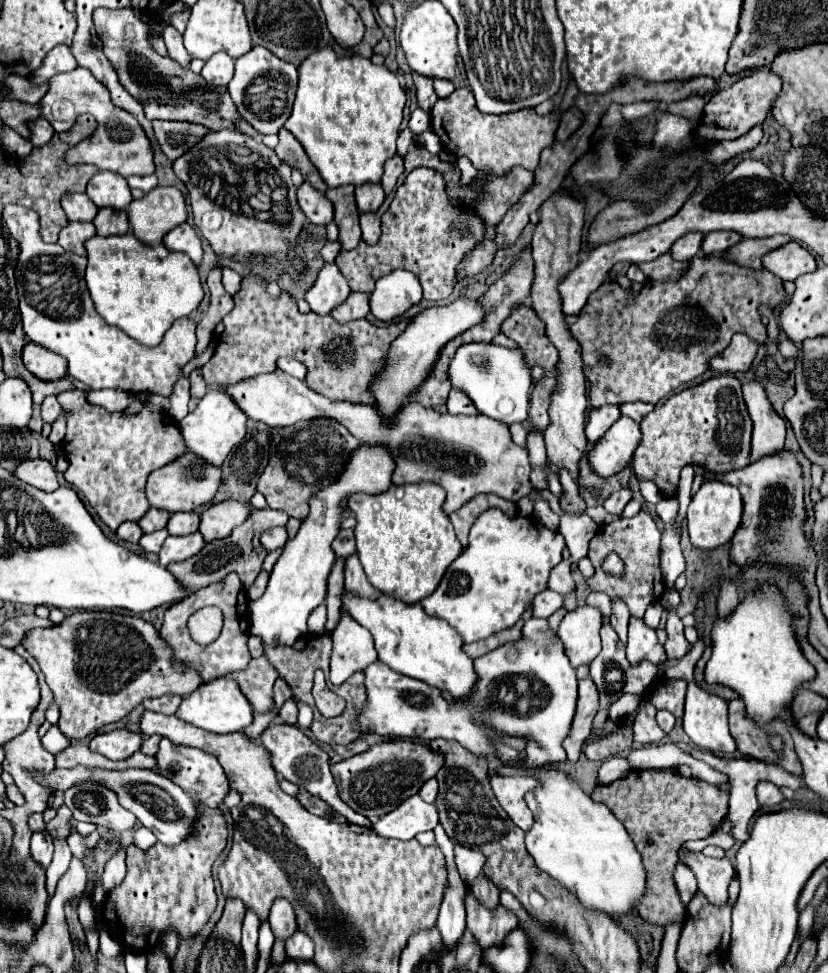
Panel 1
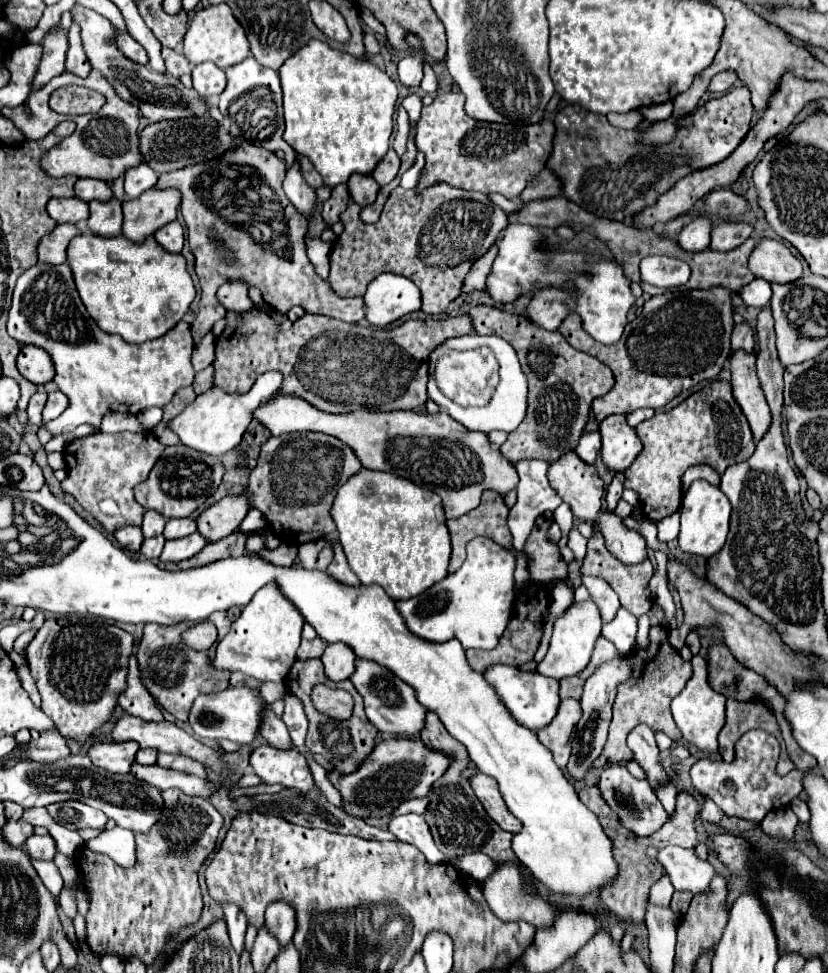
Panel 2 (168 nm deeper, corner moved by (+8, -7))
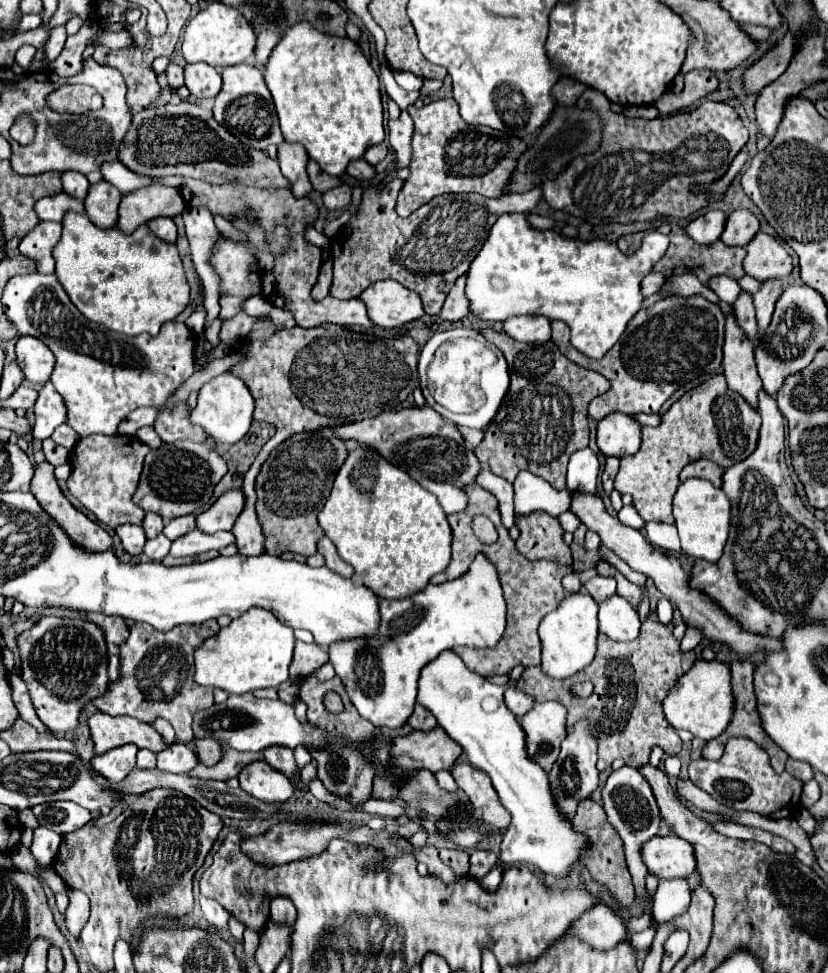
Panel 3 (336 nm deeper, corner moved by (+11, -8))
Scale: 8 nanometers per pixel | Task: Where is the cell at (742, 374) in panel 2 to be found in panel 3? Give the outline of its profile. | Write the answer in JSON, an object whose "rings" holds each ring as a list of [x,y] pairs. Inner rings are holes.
{"rings":[[[727,315],[725,345],[723,345],[723,369],[729,389],[737,391],[753,409],[757,409],[757,393],[761,379],[757,375],[753,359],[753,341],[741,333],[733,315]]]}

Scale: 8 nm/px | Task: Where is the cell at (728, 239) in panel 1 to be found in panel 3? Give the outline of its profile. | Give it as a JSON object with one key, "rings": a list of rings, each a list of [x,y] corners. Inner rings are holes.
{"rings":[[[737,209],[727,217],[725,229],[719,239],[725,245],[747,245],[757,231],[759,231],[757,217],[747,209]]]}

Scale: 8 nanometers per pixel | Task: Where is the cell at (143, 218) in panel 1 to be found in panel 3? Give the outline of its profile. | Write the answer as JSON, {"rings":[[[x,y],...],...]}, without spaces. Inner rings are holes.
{"rings":[[[151,185],[141,187],[121,199],[117,227],[131,235],[137,225],[145,225],[157,217],[175,217],[185,209],[183,197],[177,187]]]}

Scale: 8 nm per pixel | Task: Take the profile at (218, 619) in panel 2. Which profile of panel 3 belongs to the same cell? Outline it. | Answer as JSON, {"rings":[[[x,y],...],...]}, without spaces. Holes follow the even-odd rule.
{"rings":[[[215,619],[201,625],[177,625],[177,629],[167,633],[135,623],[129,639],[121,645],[121,679],[111,683],[109,691],[103,697],[97,697],[93,705],[101,713],[131,715],[143,723],[163,717],[173,725],[177,733],[175,741],[191,741],[191,721],[195,711],[213,705],[213,687],[201,687],[193,681],[193,653],[205,639],[215,637],[219,629]]]}

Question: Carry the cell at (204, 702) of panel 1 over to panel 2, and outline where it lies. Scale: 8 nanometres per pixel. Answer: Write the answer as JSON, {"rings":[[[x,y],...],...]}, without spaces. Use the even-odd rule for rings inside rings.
{"rings":[[[248,686],[226,688],[218,694],[202,694],[196,698],[190,710],[190,726],[202,738],[212,738],[212,740],[226,738],[236,744],[252,744],[252,740],[260,732],[264,708],[266,702],[262,700],[256,688],[248,688]]]}

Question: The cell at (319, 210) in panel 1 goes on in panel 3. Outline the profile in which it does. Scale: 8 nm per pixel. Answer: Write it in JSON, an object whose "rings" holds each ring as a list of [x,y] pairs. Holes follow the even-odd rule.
{"rings":[[[293,143],[279,145],[277,161],[279,161],[281,173],[285,175],[285,179],[291,185],[293,197],[297,197],[297,199],[309,197],[309,193],[313,191],[309,177],[307,177],[307,171],[305,171],[307,159],[309,159],[309,155],[305,153],[303,145],[293,145]]]}

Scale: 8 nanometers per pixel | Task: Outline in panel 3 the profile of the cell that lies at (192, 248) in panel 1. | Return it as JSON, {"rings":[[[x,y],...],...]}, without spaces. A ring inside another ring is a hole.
{"rings":[[[153,219],[147,223],[147,227],[165,243],[175,243],[177,241],[177,227],[173,223],[173,219]]]}

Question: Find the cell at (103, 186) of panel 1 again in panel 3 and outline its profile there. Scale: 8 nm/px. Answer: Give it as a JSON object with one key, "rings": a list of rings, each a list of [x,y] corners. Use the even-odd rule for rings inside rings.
{"rings":[[[63,173],[61,175],[61,181],[63,181],[63,189],[65,193],[69,193],[71,197],[77,197],[77,199],[85,199],[87,197],[87,191],[91,187],[91,183],[87,181],[87,177],[83,173]]]}

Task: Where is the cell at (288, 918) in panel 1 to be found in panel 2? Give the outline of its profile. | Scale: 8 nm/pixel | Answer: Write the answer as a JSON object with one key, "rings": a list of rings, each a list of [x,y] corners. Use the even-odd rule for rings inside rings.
{"rings":[[[286,902],[270,904],[266,910],[266,928],[282,946],[290,944],[296,930],[296,912]]]}

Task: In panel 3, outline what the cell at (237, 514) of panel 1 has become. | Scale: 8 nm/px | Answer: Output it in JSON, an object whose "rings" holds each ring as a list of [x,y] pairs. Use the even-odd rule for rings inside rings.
{"rings":[[[231,489],[223,493],[207,511],[197,515],[197,529],[203,533],[217,533],[217,531],[231,531],[235,519],[243,511],[245,495],[241,489]]]}

